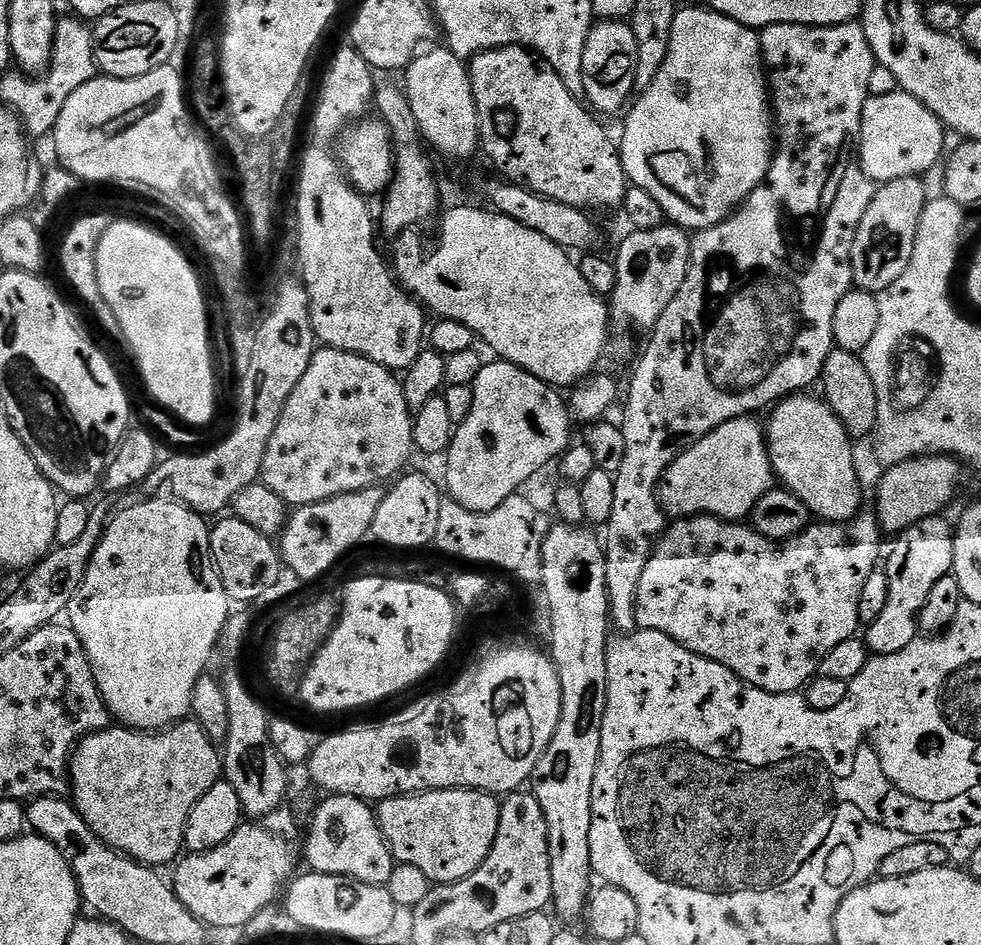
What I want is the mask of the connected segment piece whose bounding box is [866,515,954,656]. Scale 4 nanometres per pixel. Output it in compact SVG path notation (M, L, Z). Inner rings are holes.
M943 515L931 516L914 526L910 526L904 532L895 537L896 545L892 553L886 556L886 571L890 582L890 598L886 598L886 606L878 622L867 625L866 643L869 653L885 656L886 654L898 654L898 650L906 650L910 642L918 639L918 621L928 596L934 590L934 586L950 575L954 562L954 528L951 523L944 521Z

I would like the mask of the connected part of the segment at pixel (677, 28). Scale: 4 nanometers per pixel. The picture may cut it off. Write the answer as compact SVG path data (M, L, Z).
M681 7L677 11L674 26L670 30L670 50L666 54L666 62L662 62L662 70L658 70L652 85L643 89L641 96L644 97L627 109L628 121L624 124L624 137L618 140L620 160L624 163L624 172L629 181L637 188L645 188L650 198L654 198L654 202L662 206L665 217L685 230L709 228L721 224L725 218L732 215L744 203L744 199L767 178L774 155L774 113L770 107L770 89L766 79L764 57L760 55L757 29L747 28L707 7L704 8Z

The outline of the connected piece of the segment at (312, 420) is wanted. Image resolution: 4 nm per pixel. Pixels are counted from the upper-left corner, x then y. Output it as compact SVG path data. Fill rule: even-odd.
M317 347L315 354L312 356L310 366L306 366L306 374L302 374L302 382L298 382L298 386L294 386L294 394L290 394L290 398L278 418L278 426L274 426L274 434L266 446L266 454L260 471L262 483L274 494L278 494L278 498L282 498L285 505L288 506L313 504L314 502L322 502L326 498L334 498L338 494L357 492L363 488L383 485L385 483L383 480L389 479L388 481L391 481L393 478L399 477L405 471L404 463L411 456L414 456L412 442L413 419L413 413L409 412L406 406L404 385L393 369L384 368L378 362L370 362L370 358L362 358L358 354L350 354L337 348Z

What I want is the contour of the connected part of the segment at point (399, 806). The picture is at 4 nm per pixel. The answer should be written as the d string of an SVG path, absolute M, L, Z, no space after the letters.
M441 788L439 792L422 792L410 796L393 796L391 800L379 801L375 809L376 820L384 835L388 849L396 864L418 866L433 885L453 884L464 880L490 854L494 838L498 834L501 801L486 792L473 792L471 788Z

